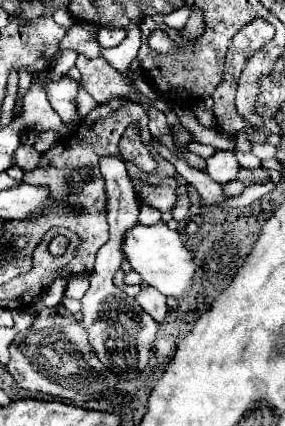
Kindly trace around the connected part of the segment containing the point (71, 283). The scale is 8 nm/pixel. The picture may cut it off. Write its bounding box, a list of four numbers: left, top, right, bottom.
[64,275,90,300]

